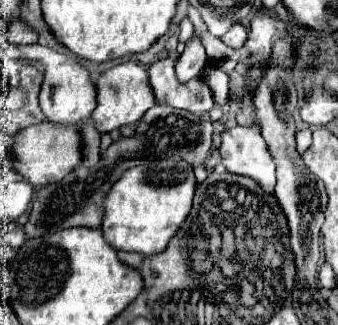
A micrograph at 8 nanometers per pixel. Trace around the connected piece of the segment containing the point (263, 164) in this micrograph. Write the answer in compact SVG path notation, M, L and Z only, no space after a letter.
M257 125L223 131L219 153L229 173L251 177L265 193L275 191L275 163Z

